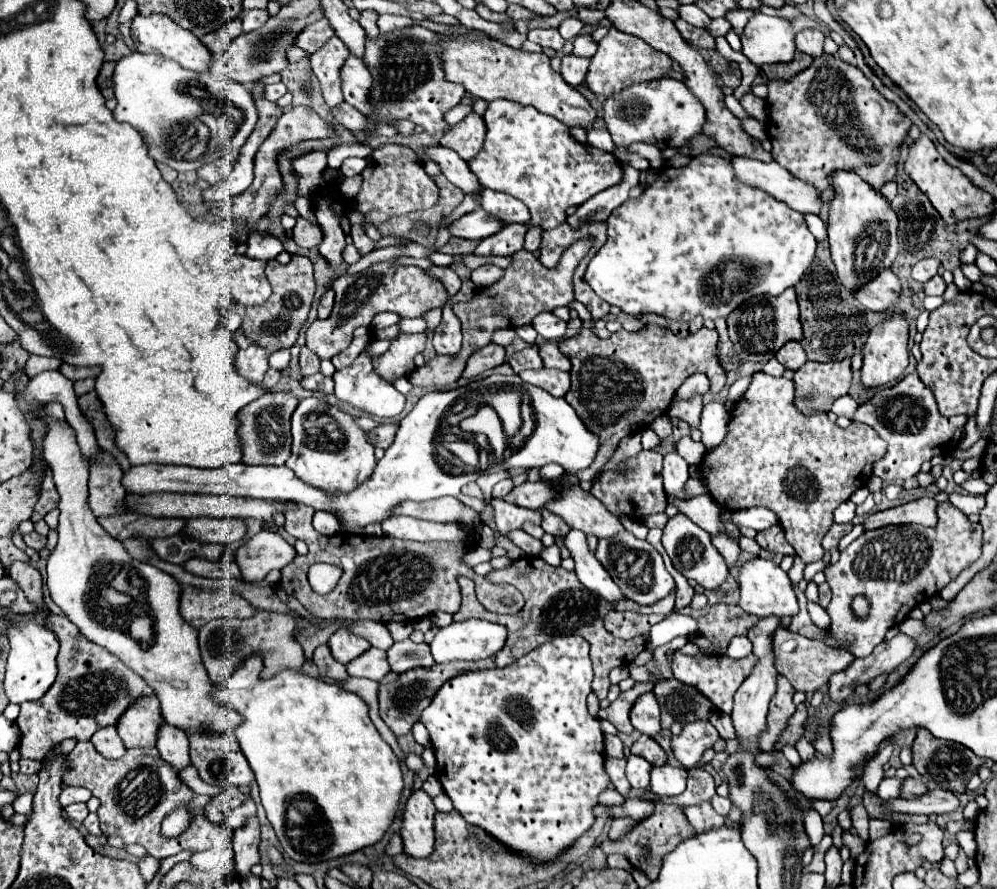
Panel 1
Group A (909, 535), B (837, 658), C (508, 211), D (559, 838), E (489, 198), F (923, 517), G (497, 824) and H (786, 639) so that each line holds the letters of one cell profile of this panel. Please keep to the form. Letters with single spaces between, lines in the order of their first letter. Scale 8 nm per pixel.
A
B H
C E
D G
F

